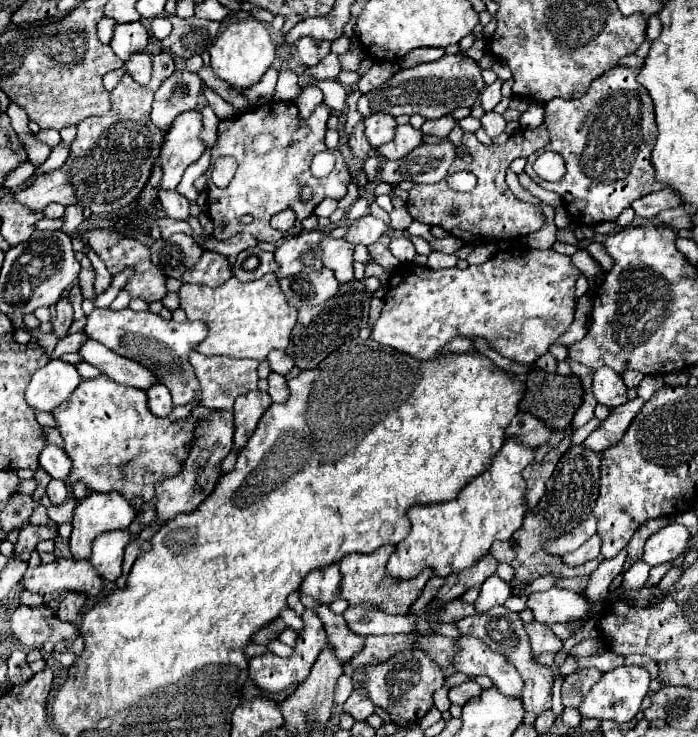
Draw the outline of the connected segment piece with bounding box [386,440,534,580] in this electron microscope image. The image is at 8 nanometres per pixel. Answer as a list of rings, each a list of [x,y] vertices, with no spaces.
[[[506,440],[492,464],[480,476],[470,480],[454,500],[414,506],[408,512],[412,522],[410,534],[388,558],[386,572],[396,580],[408,580],[424,568],[430,568],[436,576],[446,578],[452,572],[460,572],[476,564],[488,554],[492,542],[508,540],[522,526],[526,514],[526,508],[522,508],[522,492],[526,492],[526,484],[522,484],[522,470],[532,460],[534,450],[516,444],[516,440]]]

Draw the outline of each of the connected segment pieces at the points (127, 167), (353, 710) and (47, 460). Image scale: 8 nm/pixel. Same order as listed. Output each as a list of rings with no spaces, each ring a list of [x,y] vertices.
[[[158,52],[150,58],[150,84],[140,86],[124,74],[120,84],[110,94],[112,108],[104,116],[90,116],[76,126],[78,132],[66,164],[58,170],[36,176],[32,188],[20,190],[16,194],[18,202],[34,208],[36,212],[52,202],[58,202],[64,206],[74,204],[88,208],[92,214],[114,214],[138,198],[152,174],[152,166],[160,154],[160,146],[166,134],[150,120],[154,92],[176,70],[174,59],[168,52]]]
[[[352,692],[352,696],[344,702],[342,710],[350,714],[354,720],[366,720],[374,712],[374,704],[368,696],[362,696],[360,692]]]
[[[48,444],[42,452],[40,452],[40,466],[52,476],[52,478],[60,478],[66,480],[70,470],[72,470],[72,460],[68,458],[68,454],[60,448],[56,448],[54,444]]]

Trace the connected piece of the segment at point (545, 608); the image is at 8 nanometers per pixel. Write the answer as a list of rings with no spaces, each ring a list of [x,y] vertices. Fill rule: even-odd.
[[[550,588],[540,594],[530,594],[528,608],[532,610],[536,622],[556,624],[584,618],[590,610],[590,604],[576,592]]]

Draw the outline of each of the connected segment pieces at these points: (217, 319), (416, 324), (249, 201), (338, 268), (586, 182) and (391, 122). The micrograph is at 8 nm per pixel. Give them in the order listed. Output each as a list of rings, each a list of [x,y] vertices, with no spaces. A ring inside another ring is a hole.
[[[266,274],[254,282],[240,282],[232,276],[216,288],[184,284],[178,296],[186,318],[190,322],[202,320],[208,326],[208,336],[196,346],[196,352],[200,354],[254,358],[262,362],[270,350],[286,350],[290,332],[296,324],[296,310],[286,304],[286,296],[282,294],[274,274]]]
[[[514,248],[502,250],[488,262],[480,266],[468,266],[466,270],[446,268],[432,270],[428,266],[418,266],[414,262],[400,264],[390,276],[390,288],[384,298],[384,308],[374,324],[372,340],[384,346],[394,346],[400,352],[406,352],[418,360],[438,358],[440,348],[450,342],[454,336],[484,336],[490,346],[506,358],[512,358],[520,364],[534,364],[542,354],[548,352],[550,344],[562,336],[572,320],[576,310],[574,284],[580,272],[570,262],[570,256],[558,254],[554,250],[532,250],[532,248]]]
[[[266,102],[260,104],[258,108],[250,108],[248,112],[222,120],[218,124],[218,144],[212,148],[212,160],[218,156],[232,156],[238,162],[236,176],[226,188],[218,188],[208,180],[208,204],[210,204],[210,218],[214,228],[214,238],[216,240],[228,240],[230,236],[238,232],[248,232],[260,242],[280,242],[286,238],[290,232],[296,236],[302,232],[300,222],[314,212],[314,208],[324,200],[324,198],[344,198],[348,192],[348,186],[354,182],[342,154],[338,150],[332,150],[336,156],[336,166],[326,178],[314,178],[310,174],[310,162],[314,154],[326,150],[324,146],[324,134],[326,134],[326,120],[330,116],[330,108],[326,104],[316,106],[310,118],[300,120],[298,108],[294,102]],[[258,134],[272,134],[274,146],[268,154],[256,154],[252,148],[252,140]],[[310,184],[314,188],[314,198],[308,204],[302,204],[298,198],[300,186]],[[286,208],[292,208],[296,212],[296,228],[290,232],[280,232],[270,226],[270,218],[276,212],[282,212]],[[242,214],[252,214],[252,224],[240,224]],[[222,222],[228,222],[226,228],[222,228]]]
[[[332,236],[322,238],[322,260],[324,266],[330,268],[336,274],[338,282],[350,282],[352,280],[352,254],[354,246],[348,240],[336,240]]]
[[[616,66],[594,80],[582,98],[572,102],[554,98],[544,104],[544,126],[550,134],[546,150],[552,150],[564,158],[566,174],[558,182],[540,180],[532,170],[540,150],[528,156],[524,172],[542,188],[556,192],[562,198],[570,220],[580,226],[614,222],[634,200],[666,186],[656,182],[654,166],[650,162],[658,136],[652,98],[648,90],[638,84],[636,76],[638,68]]]
[[[372,114],[364,120],[366,124],[366,138],[370,138],[370,144],[374,148],[394,140],[394,132],[396,132],[396,118],[390,116],[390,114]]]

